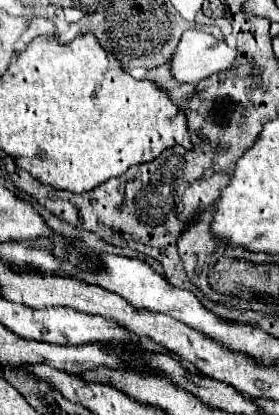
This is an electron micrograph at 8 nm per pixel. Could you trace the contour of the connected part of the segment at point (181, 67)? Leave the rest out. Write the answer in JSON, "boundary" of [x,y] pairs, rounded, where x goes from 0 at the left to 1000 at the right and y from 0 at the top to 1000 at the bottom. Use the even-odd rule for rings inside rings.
{"boundary":[[[663,75],[620,142],[620,186],[649,200],[706,200],[763,176],[821,166],[849,137],[842,108],[728,75]]]}

